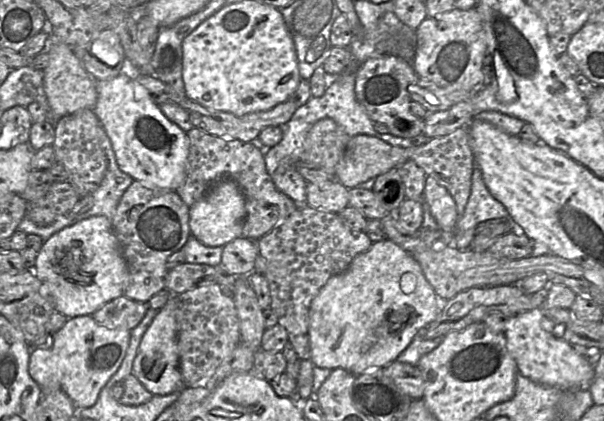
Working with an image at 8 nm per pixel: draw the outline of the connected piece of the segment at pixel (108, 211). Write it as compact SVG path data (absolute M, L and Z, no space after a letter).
M104 138L103 142L106 146L104 152L107 157L108 166L104 178L99 187L94 192L86 195L85 197L80 198L79 201L76 203L76 205L69 212L60 216L53 223L47 226L36 225L30 220L30 218L26 214L22 219L22 221L20 222L20 224L18 225L17 228L18 231L23 231L27 235L28 234L38 235L43 240L43 242L46 242L52 235L61 231L62 229L72 226L78 223L79 221L87 219L92 216L105 216L111 222L123 194L130 186L130 184L134 181L134 179L130 175L120 170L116 162L115 154L109 138Z

